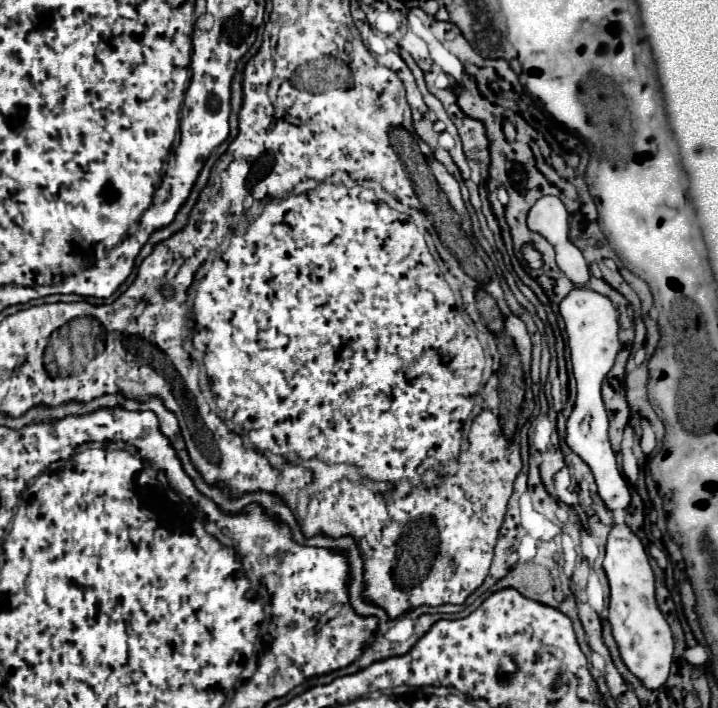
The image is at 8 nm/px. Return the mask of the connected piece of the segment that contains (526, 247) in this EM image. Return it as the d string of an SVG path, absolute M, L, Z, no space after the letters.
M526 242L526 244L522 244L522 248L520 248L520 252L522 252L522 258L526 260L526 264L528 264L528 268L532 268L532 270L536 270L536 268L542 268L544 266L544 258L542 258L542 254L530 244L530 242Z

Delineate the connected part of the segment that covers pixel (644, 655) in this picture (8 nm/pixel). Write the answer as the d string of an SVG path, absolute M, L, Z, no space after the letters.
M624 522L614 524L608 534L604 570L610 582L608 622L612 626L612 634L620 650L620 658L648 690L658 690L666 684L670 676L670 666L674 660L674 638L666 618L656 606L654 574L646 550L638 536Z

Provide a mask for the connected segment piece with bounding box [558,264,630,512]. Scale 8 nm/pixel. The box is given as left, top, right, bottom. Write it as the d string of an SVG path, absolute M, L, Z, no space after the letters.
M578 264L574 278L572 278L574 288L558 306L560 314L564 318L564 324L566 324L568 346L572 352L572 370L574 370L574 378L578 384L576 404L574 404L574 410L566 424L566 432L568 432L566 442L568 442L570 450L576 452L590 466L590 470L596 478L596 484L598 484L598 494L604 500L606 508L616 512L616 510L624 510L630 504L630 490L628 490L628 484L618 468L616 456L610 448L608 416L606 416L606 408L604 408L604 402L600 396L600 386L602 386L604 376L614 366L614 358L620 348L618 312L616 312L614 304L604 294L598 294L586 286L590 276L592 274L586 268L586 264Z

